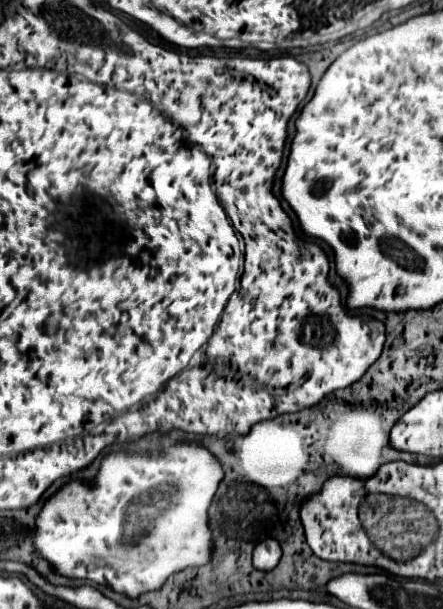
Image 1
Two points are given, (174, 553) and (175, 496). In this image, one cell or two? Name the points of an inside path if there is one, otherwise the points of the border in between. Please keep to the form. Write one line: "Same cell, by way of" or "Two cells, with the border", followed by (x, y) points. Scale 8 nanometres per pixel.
Same cell, by way of (186, 513)

